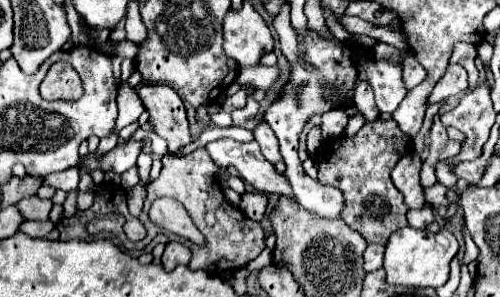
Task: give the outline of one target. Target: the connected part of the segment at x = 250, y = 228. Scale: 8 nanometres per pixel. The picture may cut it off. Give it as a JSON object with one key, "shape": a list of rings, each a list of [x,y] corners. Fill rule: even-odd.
{"shape":[[[196,149],[184,157],[162,157],[162,171],[160,177],[150,181],[146,185],[146,199],[144,209],[140,213],[140,219],[146,221],[148,209],[154,199],[158,197],[174,197],[178,203],[182,203],[194,221],[194,225],[202,231],[206,237],[206,245],[198,247],[190,243],[192,251],[192,267],[190,269],[204,269],[212,275],[230,273],[234,269],[244,267],[250,259],[258,257],[264,249],[264,231],[258,221],[246,217],[238,207],[226,201],[222,189],[218,187],[218,173],[220,169],[210,161],[210,155],[206,149]]]}

